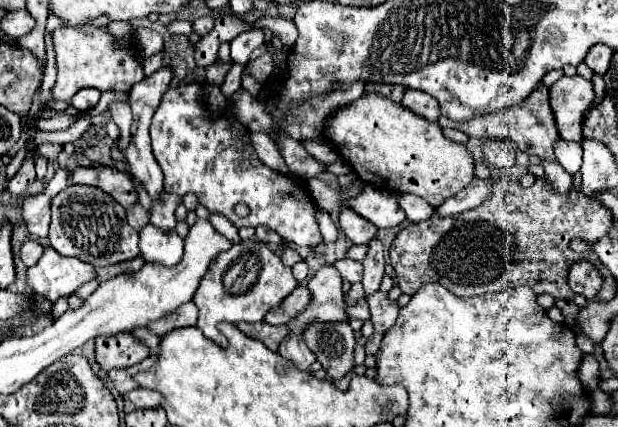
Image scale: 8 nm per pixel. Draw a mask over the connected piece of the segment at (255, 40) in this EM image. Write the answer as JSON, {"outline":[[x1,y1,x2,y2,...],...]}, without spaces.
{"outline":[[258,29,240,33,236,39,232,39,232,61,240,65,248,65,252,51,262,43,264,43,264,35]]}

